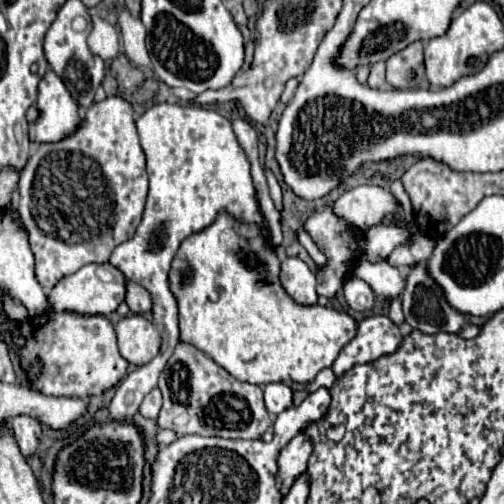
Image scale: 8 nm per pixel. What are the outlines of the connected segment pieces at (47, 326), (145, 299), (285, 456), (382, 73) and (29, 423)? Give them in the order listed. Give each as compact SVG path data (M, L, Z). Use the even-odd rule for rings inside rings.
M48 313L46 323L36 325L32 321L32 335L28 335L26 347L20 353L22 367L30 359L44 363L42 375L32 383L38 391L56 397L92 397L112 389L128 369L128 361L120 355L116 333L112 323L102 315L78 315L78 313Z
M138 283L126 285L126 303L128 303L130 311L136 315L148 315L152 309L150 293L146 293L146 289L142 289L142 285L138 285Z
M298 433L282 451L278 457L278 481L280 481L280 493L286 497L290 491L290 485L294 485L294 477L298 473L306 471L308 457L312 453L312 443L304 433Z
M382 61L372 65L370 77L368 77L368 85L370 87L378 87L378 89L384 89L386 87L386 69L384 69L384 63Z
M14 417L8 421L10 429L12 429L12 435L16 437L16 443L22 451L24 457L32 457L38 453L40 449L40 435L42 435L42 427L36 419L32 417Z

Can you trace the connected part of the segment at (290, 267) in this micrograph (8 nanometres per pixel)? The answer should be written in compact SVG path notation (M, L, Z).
M286 257L282 261L282 273L280 273L282 287L286 293L300 305L314 305L318 295L316 295L316 277L308 269L304 261L298 257Z

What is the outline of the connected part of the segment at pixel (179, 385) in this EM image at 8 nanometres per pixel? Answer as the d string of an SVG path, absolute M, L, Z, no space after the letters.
M180 341L158 379L164 403L156 419L160 429L172 429L178 435L194 433L202 437L226 439L260 439L272 425L262 399L262 387L234 379L214 359L204 355L190 343Z

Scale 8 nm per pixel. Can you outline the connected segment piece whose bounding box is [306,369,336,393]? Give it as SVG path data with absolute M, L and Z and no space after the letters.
M322 369L320 373L318 373L318 377L312 381L312 383L308 383L306 385L306 391L308 393L314 393L314 391L318 391L320 387L332 387L332 383L334 383L334 379L336 379L336 375L332 373L332 369Z

